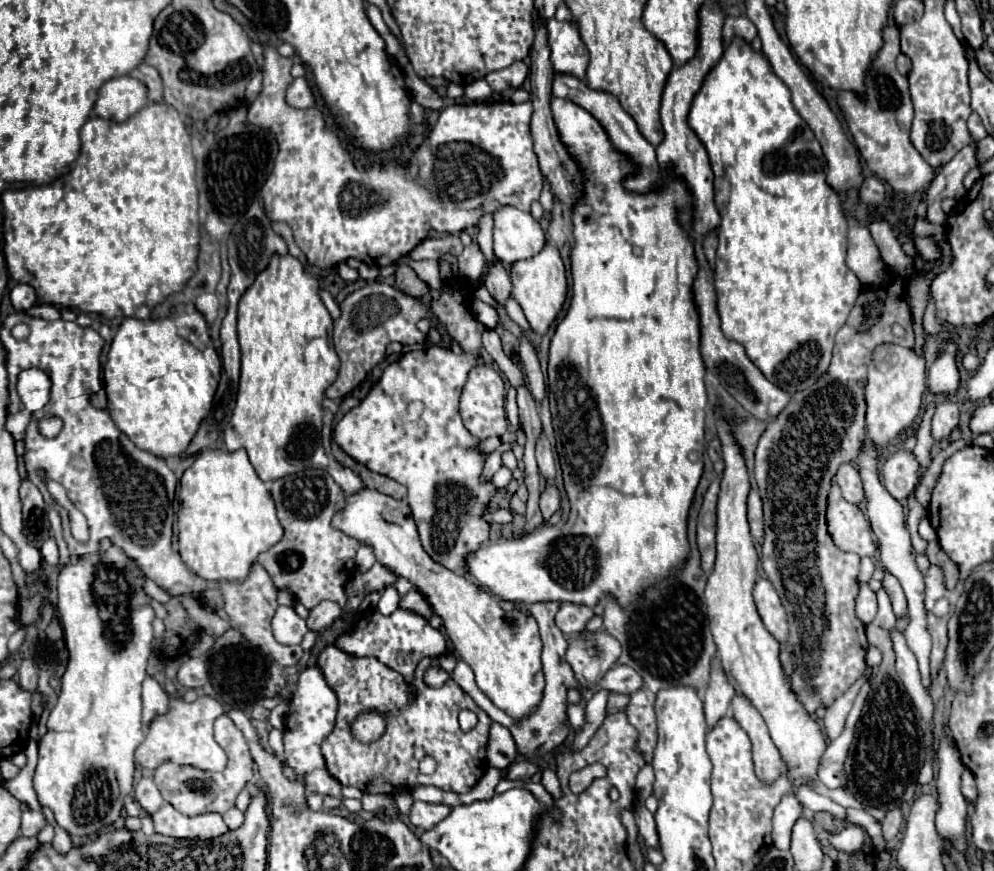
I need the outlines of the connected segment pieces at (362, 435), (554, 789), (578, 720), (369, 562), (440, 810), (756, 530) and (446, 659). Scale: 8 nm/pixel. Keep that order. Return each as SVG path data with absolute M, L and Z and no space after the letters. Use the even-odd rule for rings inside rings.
M440 346L406 352L400 360L392 362L384 370L382 378L370 390L370 394L334 428L334 440L348 456L364 464L368 470L394 478L408 488L406 500L416 520L422 546L434 560L454 572L462 570L462 556L466 556L466 552L474 552L478 544L484 544L488 540L490 524L484 520L484 514L498 492L490 480L482 482L480 476L486 460L486 454L480 448L482 440L464 428L458 412L460 392L468 380L468 372L480 364L492 366L492 360L482 354L466 352L458 356L452 350ZM448 486L462 486L466 490L446 490Z
M544 768L544 770L542 770L542 786L544 786L552 796L562 796L560 784L558 784L558 776L556 776L556 772L550 770L550 768Z
M580 694L580 702L578 704L570 704L568 706L568 720L572 724L574 730L580 730L584 724L584 708L586 708L586 698Z
M362 544L358 554L356 554L356 570L366 572L366 570L370 570L374 566L374 562L376 562L374 554L370 552L370 548L366 548L366 544Z
M414 802L410 808L410 822L416 828L430 830L438 820L444 820L450 814L450 806L446 804L428 804L428 802Z
M752 490L748 496L748 522L750 532L758 544L762 544L764 536L764 520L762 520L762 500L758 496L758 490Z
M334 644L326 646L318 656L318 668L324 672L328 686L338 696L334 730L320 746L328 772L340 784L356 786L364 794L410 792L420 784L432 784L452 792L468 792L486 770L486 744L492 720L454 680L448 680L436 690L428 688L422 680L422 674L428 666L436 664L446 672L452 672L456 662L458 660L452 652L436 658L422 658L418 670L414 672L414 688L410 690L404 676L384 666L380 660L352 656ZM464 708L478 716L478 724L468 732L462 732L458 724L458 714ZM364 712L380 712L386 718L384 734L370 744L360 742L350 730L352 722ZM424 756L432 756L438 764L432 776L424 776L418 770L418 762Z

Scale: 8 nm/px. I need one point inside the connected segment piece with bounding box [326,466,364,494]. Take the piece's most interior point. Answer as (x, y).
(348, 482)

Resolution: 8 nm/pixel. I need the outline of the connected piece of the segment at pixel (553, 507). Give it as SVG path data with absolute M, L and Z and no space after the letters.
M546 484L542 496L540 496L540 508L544 514L544 522L548 522L548 518L560 508L560 492L554 484Z

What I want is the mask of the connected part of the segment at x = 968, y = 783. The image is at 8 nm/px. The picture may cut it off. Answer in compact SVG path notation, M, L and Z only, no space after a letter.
M966 770L964 774L962 774L962 794L966 796L966 800L968 802L976 802L976 782L974 782L974 776L972 776L972 772L970 770Z

